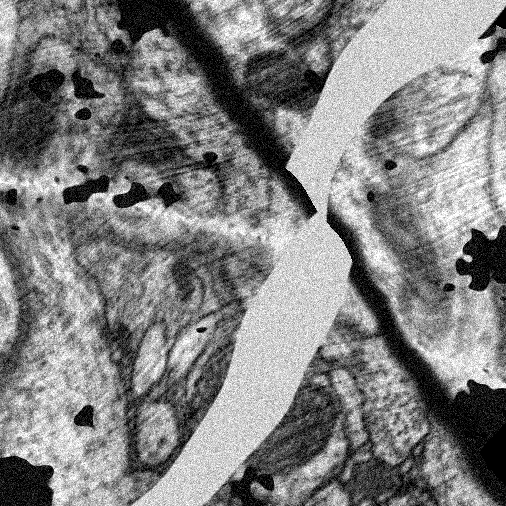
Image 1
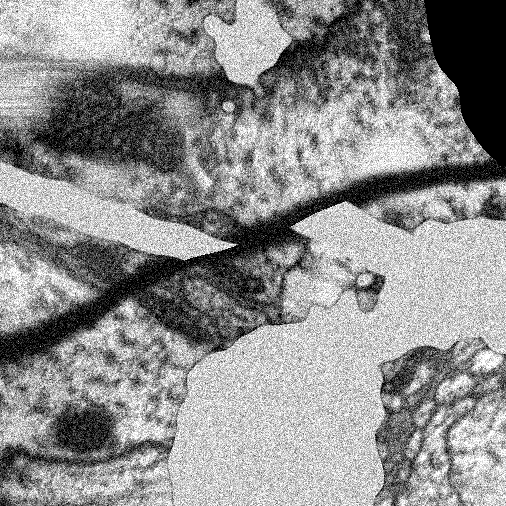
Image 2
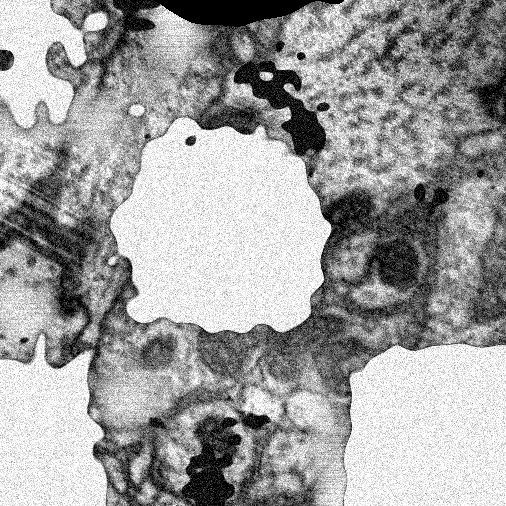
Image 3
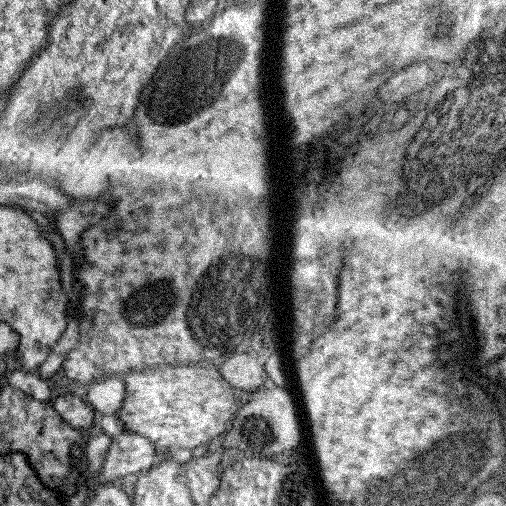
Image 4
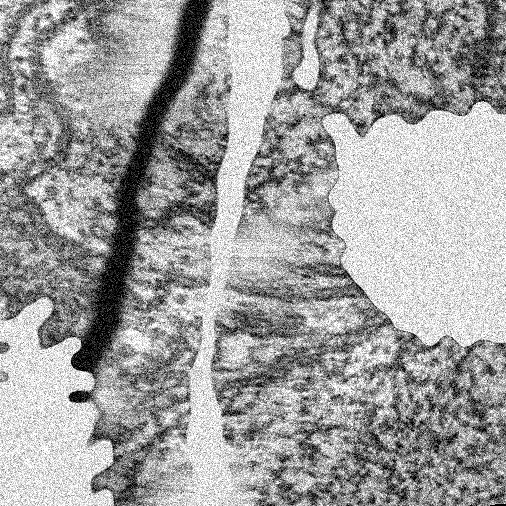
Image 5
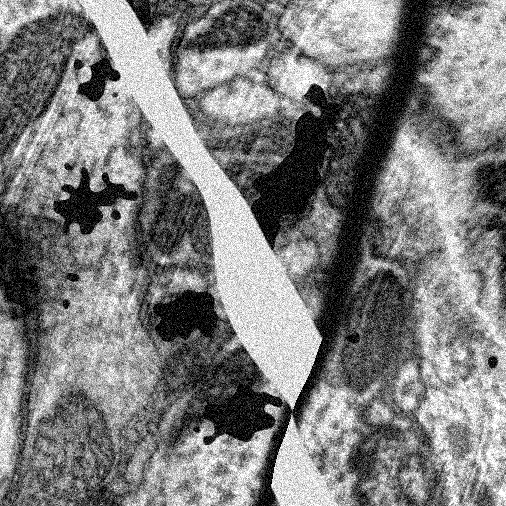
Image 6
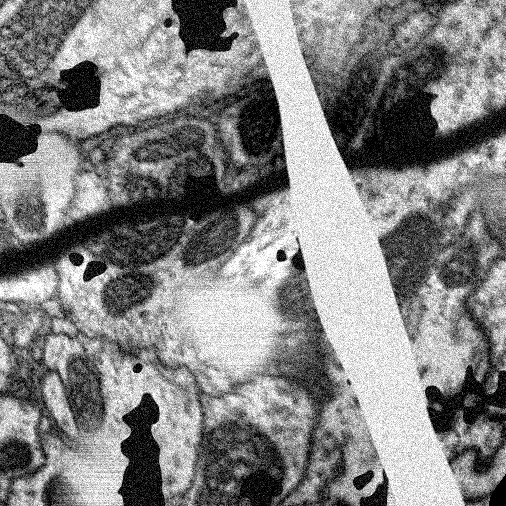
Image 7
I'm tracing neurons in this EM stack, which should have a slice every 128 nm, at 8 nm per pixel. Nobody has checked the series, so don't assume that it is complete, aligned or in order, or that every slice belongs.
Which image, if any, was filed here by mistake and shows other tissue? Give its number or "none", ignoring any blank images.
5

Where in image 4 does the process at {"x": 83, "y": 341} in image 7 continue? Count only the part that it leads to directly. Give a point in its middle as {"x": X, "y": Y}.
{"x": 2, "y": 264}

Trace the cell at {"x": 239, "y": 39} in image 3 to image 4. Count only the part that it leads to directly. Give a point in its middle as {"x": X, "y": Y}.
{"x": 202, "y": 8}

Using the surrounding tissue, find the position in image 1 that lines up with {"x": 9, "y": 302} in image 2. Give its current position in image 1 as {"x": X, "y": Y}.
{"x": 175, "y": 58}

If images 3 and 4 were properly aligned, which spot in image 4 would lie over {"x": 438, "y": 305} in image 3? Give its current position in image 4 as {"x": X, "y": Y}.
{"x": 347, "y": 257}

